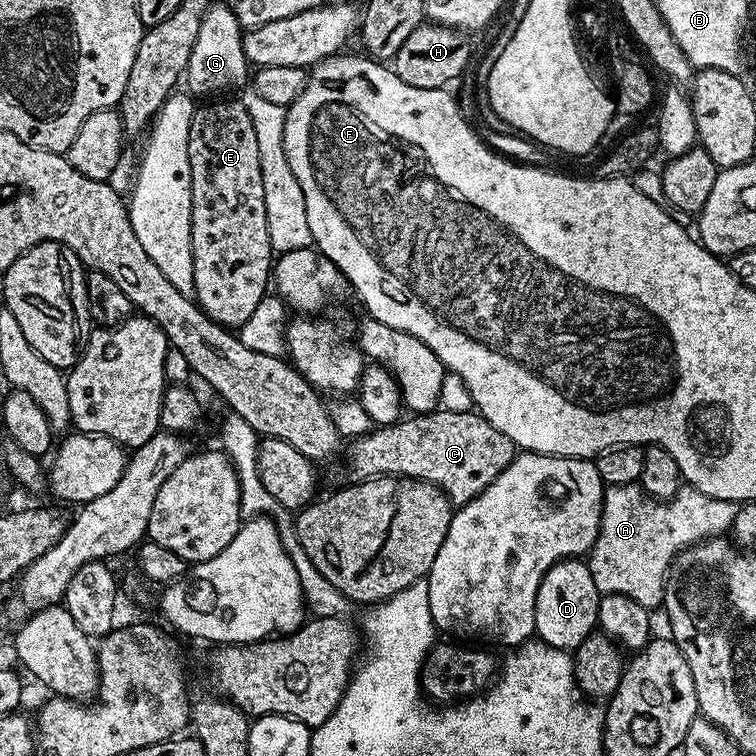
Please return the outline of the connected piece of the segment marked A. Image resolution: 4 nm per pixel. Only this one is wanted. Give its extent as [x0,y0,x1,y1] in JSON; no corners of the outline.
[586,483,741,609]

